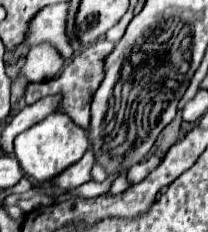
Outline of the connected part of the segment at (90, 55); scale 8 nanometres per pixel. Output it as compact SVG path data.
M99 39L97 43L89 43L87 47L83 47L83 51L67 67L61 69L61 73L57 77L49 79L45 83L29 83L27 91L25 91L27 105L33 105L35 101L43 99L47 95L61 95L61 103L59 103L57 111L67 113L75 125L79 125L81 129L85 129L85 133L89 133L89 105L93 99L93 93L97 91L97 87L103 81L103 75L105 75L103 63L105 63L105 57L113 51L113 47L115 45L107 39Z

